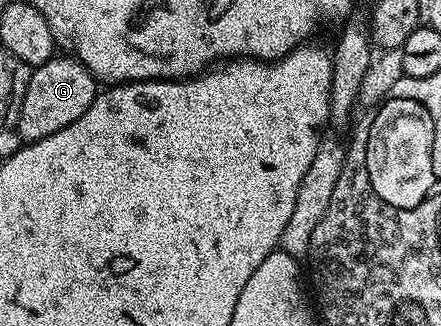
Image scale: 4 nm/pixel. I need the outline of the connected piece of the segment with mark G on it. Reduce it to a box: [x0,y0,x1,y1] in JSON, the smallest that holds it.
[16,54,99,142]

